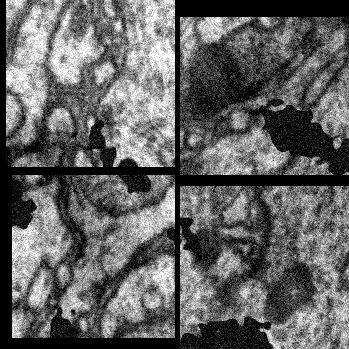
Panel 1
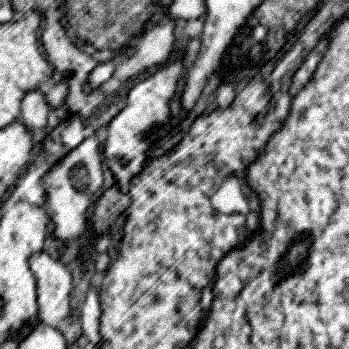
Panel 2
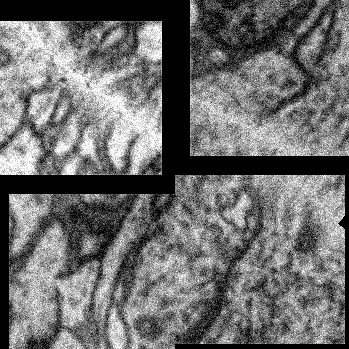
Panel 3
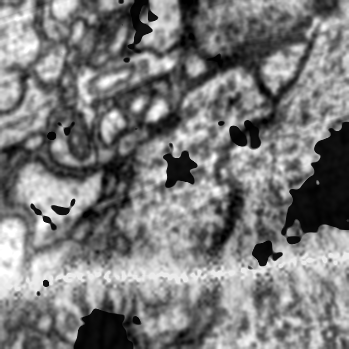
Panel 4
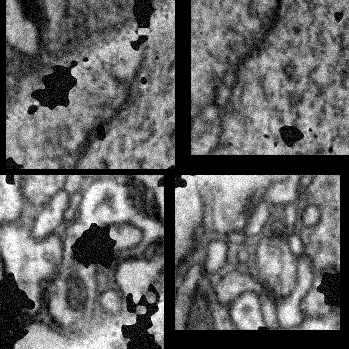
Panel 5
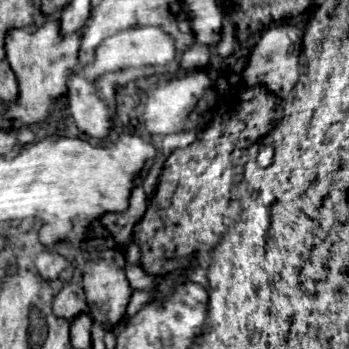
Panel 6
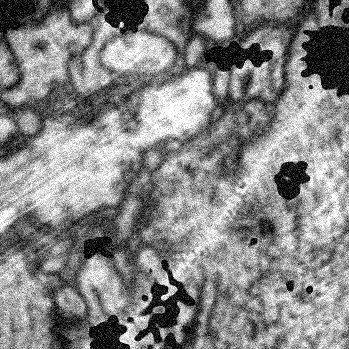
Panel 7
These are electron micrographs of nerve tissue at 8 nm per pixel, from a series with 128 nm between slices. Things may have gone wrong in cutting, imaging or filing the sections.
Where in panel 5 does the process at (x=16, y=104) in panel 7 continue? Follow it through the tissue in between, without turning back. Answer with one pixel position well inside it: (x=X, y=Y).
(x=28, y=263)

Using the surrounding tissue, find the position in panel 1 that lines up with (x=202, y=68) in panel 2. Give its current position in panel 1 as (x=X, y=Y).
(x=198, y=85)

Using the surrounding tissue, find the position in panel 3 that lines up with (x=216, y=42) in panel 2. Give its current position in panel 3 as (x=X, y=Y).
(x=210, y=23)

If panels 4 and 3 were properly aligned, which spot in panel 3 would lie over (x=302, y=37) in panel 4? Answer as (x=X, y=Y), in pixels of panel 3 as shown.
(x=318, y=6)

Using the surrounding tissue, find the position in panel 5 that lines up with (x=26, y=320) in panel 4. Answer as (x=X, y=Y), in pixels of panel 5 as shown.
(x=191, y=306)

